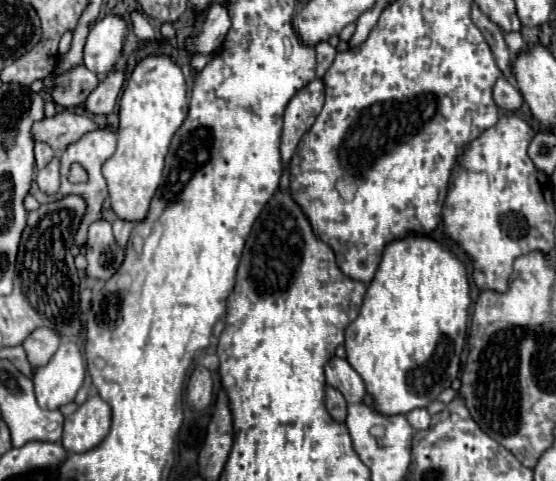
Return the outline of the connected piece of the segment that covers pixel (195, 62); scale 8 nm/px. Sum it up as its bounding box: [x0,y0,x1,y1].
[191,47,221,71]

